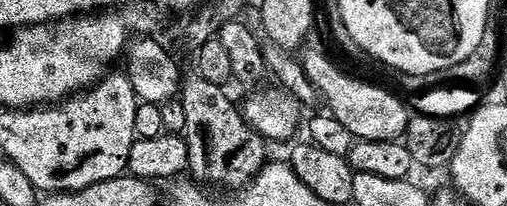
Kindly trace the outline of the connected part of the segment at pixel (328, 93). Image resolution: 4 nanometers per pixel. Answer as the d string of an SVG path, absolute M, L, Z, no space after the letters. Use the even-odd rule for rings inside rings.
M311 49L301 57L303 70L309 75L313 87L319 90L322 104L327 104L330 116L335 117L360 141L398 141L406 134L412 114L403 100L390 88L370 85L355 77L346 77L319 49Z

